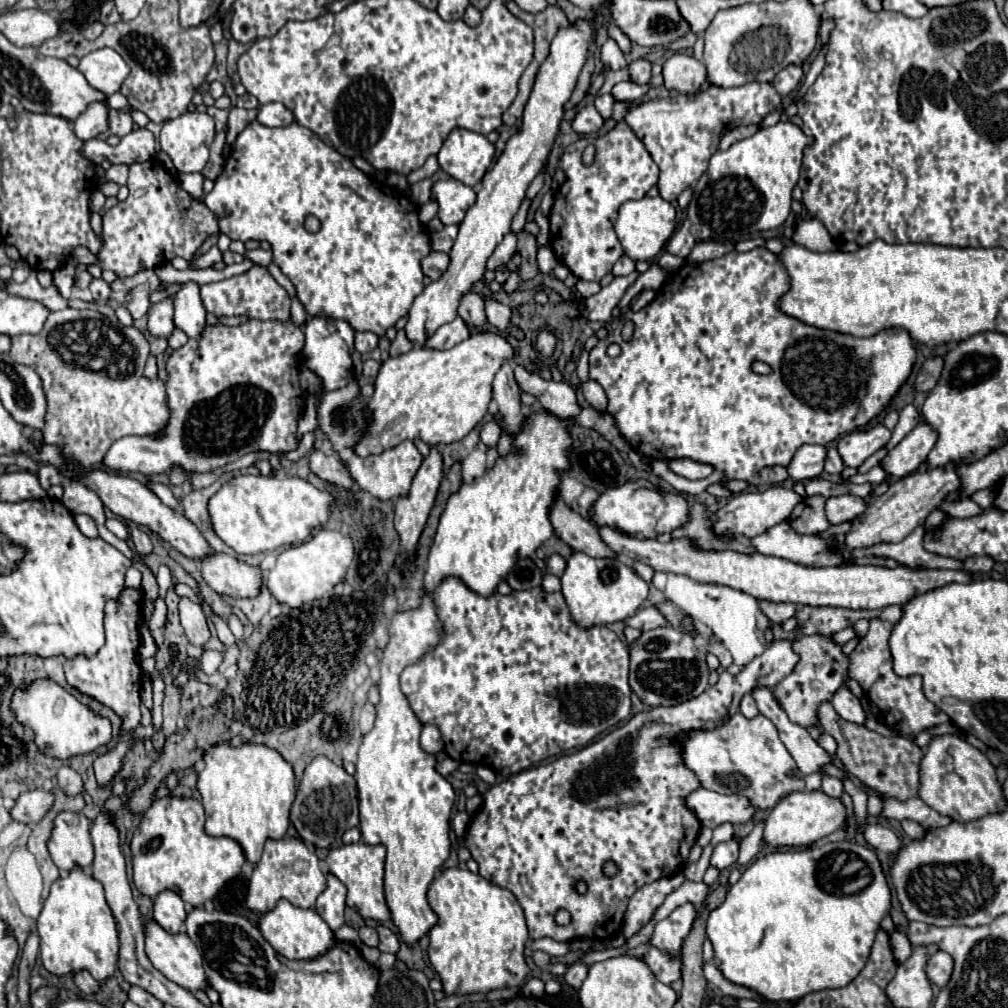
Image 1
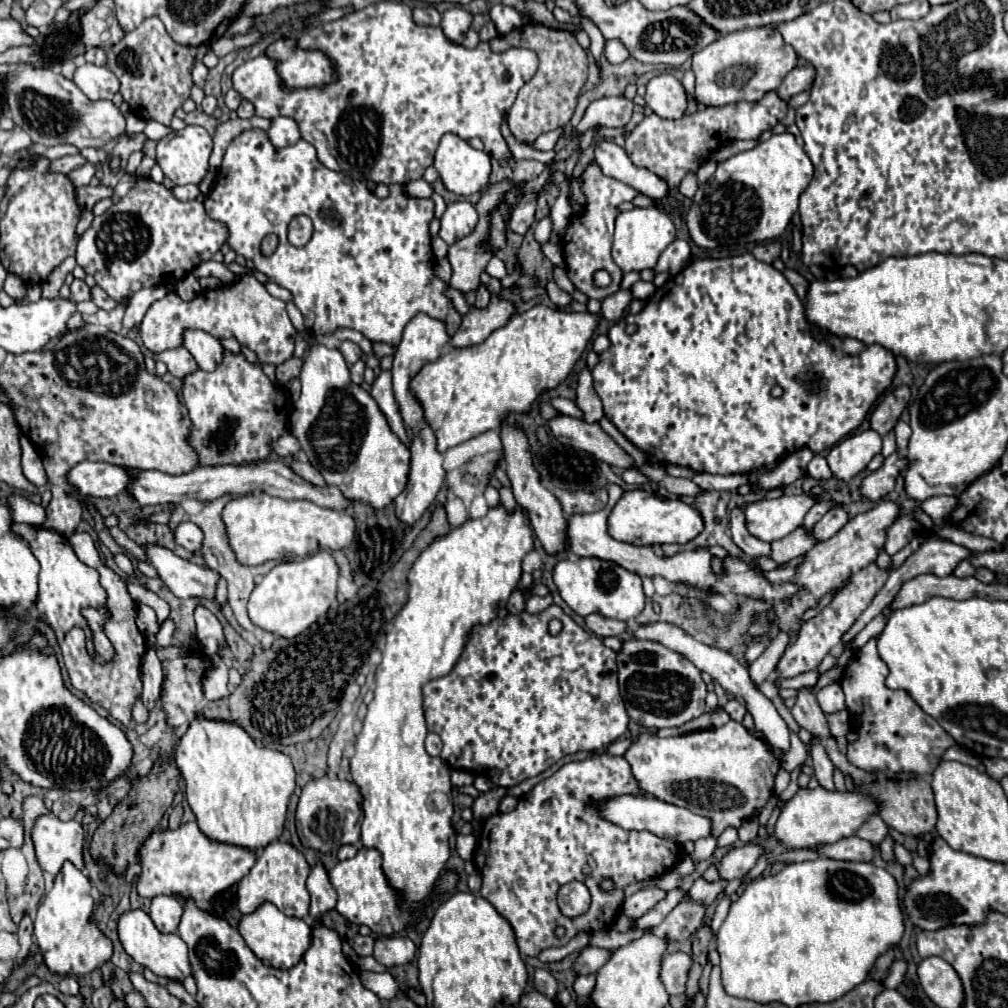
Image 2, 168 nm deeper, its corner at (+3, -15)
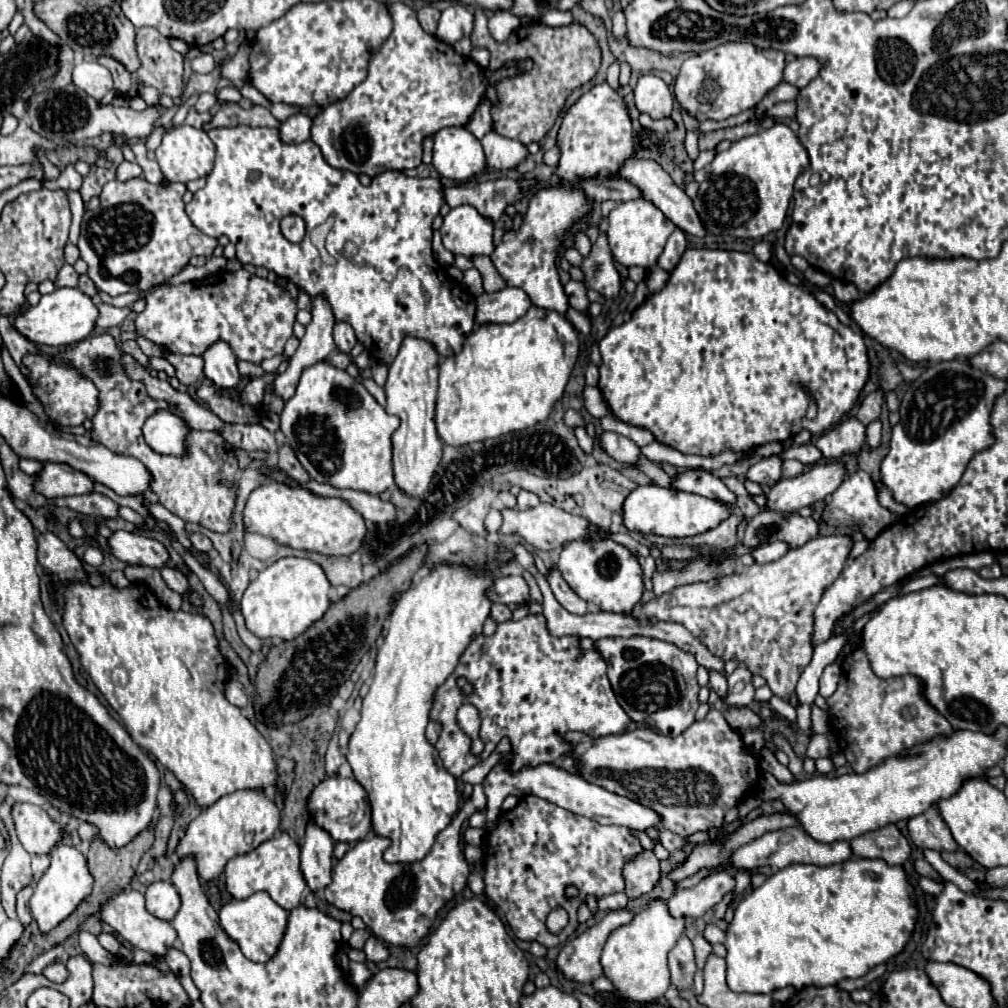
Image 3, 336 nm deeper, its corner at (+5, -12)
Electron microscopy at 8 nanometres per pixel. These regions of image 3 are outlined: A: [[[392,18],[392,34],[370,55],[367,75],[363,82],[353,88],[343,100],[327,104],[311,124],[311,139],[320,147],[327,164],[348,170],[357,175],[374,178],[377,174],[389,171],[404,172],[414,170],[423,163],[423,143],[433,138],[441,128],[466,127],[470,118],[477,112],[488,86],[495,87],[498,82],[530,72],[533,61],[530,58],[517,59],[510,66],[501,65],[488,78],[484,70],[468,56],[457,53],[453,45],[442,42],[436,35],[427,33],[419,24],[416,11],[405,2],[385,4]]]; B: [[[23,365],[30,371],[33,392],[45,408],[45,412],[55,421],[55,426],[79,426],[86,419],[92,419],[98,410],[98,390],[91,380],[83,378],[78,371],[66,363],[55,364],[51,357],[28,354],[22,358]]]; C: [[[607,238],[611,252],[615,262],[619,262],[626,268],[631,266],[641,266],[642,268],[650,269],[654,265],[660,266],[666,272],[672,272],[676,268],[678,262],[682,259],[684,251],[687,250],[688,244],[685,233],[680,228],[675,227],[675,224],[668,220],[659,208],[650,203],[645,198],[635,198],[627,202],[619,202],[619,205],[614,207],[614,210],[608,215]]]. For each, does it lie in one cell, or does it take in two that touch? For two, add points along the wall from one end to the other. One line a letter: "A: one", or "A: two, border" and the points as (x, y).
A: one
B: one
C: two, border (675, 227), (657, 257), (657, 264)

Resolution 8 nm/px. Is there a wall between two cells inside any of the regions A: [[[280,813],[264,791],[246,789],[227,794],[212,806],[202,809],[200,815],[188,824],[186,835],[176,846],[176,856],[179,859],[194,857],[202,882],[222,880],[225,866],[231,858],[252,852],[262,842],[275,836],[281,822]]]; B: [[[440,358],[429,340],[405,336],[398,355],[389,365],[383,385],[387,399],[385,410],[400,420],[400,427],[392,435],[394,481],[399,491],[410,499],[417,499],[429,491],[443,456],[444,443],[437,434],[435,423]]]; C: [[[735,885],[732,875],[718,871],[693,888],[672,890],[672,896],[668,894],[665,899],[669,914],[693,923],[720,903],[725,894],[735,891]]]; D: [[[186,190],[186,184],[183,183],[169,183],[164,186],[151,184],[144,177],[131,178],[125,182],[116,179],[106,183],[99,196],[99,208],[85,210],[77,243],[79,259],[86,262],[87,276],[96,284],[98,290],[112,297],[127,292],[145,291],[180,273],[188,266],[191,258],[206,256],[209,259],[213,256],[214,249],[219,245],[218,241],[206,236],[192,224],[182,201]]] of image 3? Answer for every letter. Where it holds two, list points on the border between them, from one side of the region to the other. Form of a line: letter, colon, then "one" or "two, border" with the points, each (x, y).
A: one
B: one
C: one
D: one

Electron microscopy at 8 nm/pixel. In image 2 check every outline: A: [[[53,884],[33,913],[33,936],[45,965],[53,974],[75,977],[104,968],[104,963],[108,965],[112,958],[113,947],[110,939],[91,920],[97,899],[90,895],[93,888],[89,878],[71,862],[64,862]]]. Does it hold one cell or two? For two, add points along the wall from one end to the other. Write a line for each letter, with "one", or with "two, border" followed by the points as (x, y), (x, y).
A: one

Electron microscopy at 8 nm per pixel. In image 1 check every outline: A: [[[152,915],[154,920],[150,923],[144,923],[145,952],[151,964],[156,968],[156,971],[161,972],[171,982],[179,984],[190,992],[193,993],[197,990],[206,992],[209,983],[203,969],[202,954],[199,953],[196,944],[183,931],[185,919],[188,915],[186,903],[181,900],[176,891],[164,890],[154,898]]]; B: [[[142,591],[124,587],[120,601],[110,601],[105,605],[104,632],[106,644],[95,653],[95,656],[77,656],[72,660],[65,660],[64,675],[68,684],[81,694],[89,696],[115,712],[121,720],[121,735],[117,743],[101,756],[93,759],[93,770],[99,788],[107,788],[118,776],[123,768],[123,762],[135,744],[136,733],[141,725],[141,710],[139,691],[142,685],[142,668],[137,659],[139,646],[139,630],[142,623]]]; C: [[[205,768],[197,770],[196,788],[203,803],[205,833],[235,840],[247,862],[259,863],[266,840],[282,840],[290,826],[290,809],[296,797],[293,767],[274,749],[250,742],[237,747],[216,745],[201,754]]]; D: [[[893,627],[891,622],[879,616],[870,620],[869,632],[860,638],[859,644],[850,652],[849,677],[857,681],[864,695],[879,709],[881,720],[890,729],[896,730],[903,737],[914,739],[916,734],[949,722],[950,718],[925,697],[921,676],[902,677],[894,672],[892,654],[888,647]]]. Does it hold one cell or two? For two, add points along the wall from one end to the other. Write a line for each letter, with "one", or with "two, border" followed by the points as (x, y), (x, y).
A: two, border (153, 921), (156, 921), (171, 933), (182, 930)
B: one
C: one
D: one

